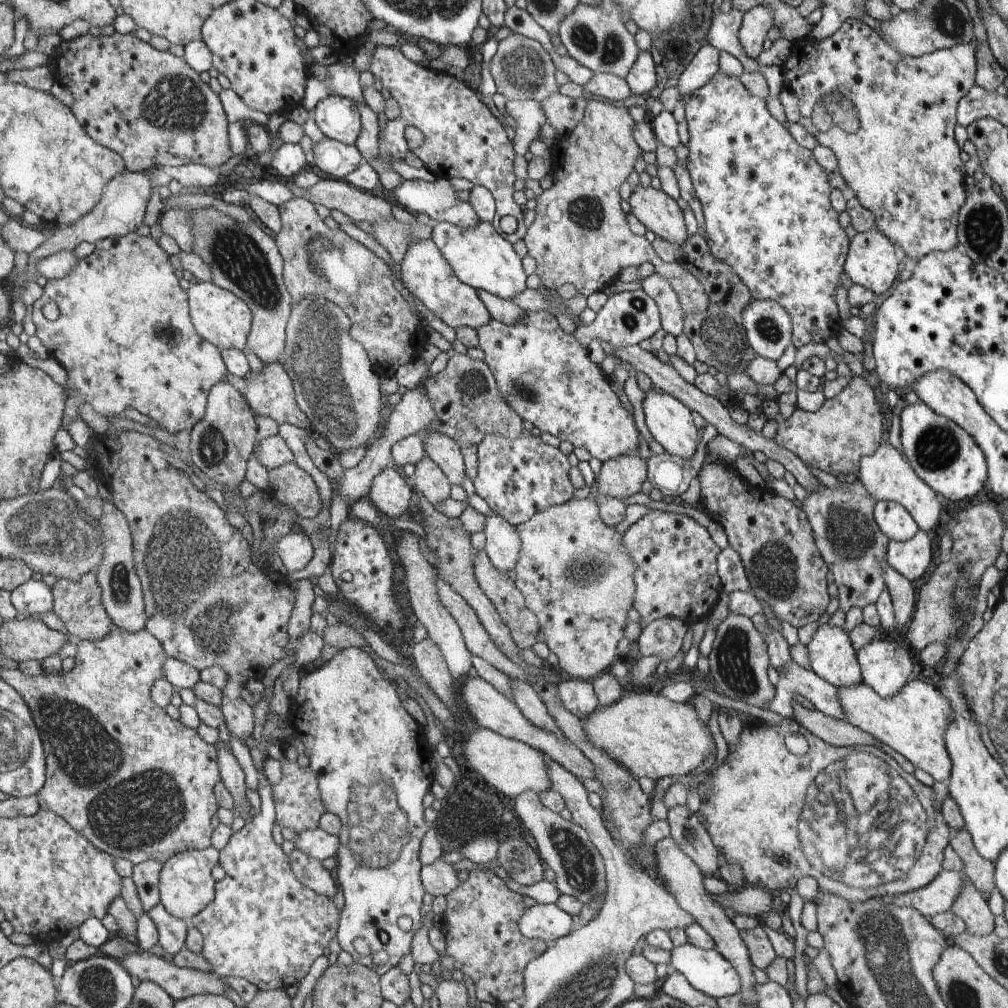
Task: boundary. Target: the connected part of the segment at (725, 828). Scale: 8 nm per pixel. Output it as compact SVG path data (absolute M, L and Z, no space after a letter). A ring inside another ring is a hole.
M791 715L783 717L780 724L767 724L760 721L744 725L737 746L733 747L730 745L728 747L729 751L725 761L716 766L705 777L704 782L708 790L706 790L705 796L701 798L699 810L702 812L702 816L704 816L703 825L709 832L718 852L724 854L724 858L726 858L728 863L736 862L740 865L745 881L750 882L754 887L762 887L768 891L778 890L778 888L794 890L797 880L802 878L802 876L809 875L817 881L819 890L823 893L842 897L850 903L857 903L875 896L892 894L893 897L901 892L905 893L925 887L943 870L943 852L951 840L952 832L941 810L937 810L934 789L916 779L914 773L910 774L903 770L898 762L883 750L868 744L860 744L860 746L854 747L836 747L832 744L826 744L821 738L818 738L798 721L794 720ZM793 732L798 732L806 738L809 744L806 754L794 755L786 748L784 738Z

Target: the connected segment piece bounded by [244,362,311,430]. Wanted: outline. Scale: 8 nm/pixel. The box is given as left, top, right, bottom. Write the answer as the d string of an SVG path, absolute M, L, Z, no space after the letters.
M281 362L265 365L260 374L249 372L246 378L247 392L244 397L256 415L264 415L275 420L278 425L290 423L294 426L311 429L306 413L298 406L293 381Z

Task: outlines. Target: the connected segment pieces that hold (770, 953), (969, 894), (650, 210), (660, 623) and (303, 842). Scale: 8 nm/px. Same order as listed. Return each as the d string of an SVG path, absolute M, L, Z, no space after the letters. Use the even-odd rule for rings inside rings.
M760 925L754 928L740 929L739 933L746 943L749 957L754 966L765 970L776 960L778 956L773 943L770 942L769 935Z
M965 878L961 893L952 903L951 911L965 922L971 935L990 935L995 929L994 915L974 883Z
M642 184L632 188L628 202L630 212L656 237L670 241L678 247L688 240L688 231L683 210L669 194L662 189Z
M664 617L652 621L641 630L637 644L638 656L658 655L670 660L678 654L684 642L688 624L681 618Z
M320 828L305 829L301 833L296 833L296 837L292 840L296 848L321 861L330 856L336 857L339 851L339 836Z

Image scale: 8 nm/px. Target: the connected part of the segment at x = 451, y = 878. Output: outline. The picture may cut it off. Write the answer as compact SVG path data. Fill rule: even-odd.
M438 859L432 866L421 867L421 881L426 892L436 895L447 895L451 890L458 886L457 872L454 871L452 864Z

